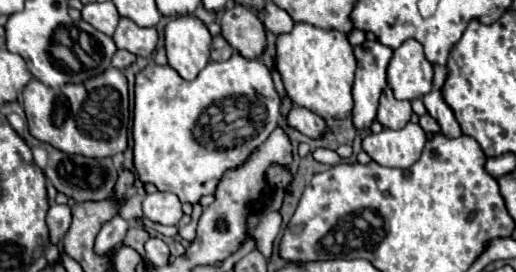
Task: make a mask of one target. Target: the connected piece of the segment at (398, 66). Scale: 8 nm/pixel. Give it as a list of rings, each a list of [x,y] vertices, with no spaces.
[[[406,40],[394,50],[388,64],[388,86],[400,100],[416,100],[432,90],[432,64],[416,40]]]

